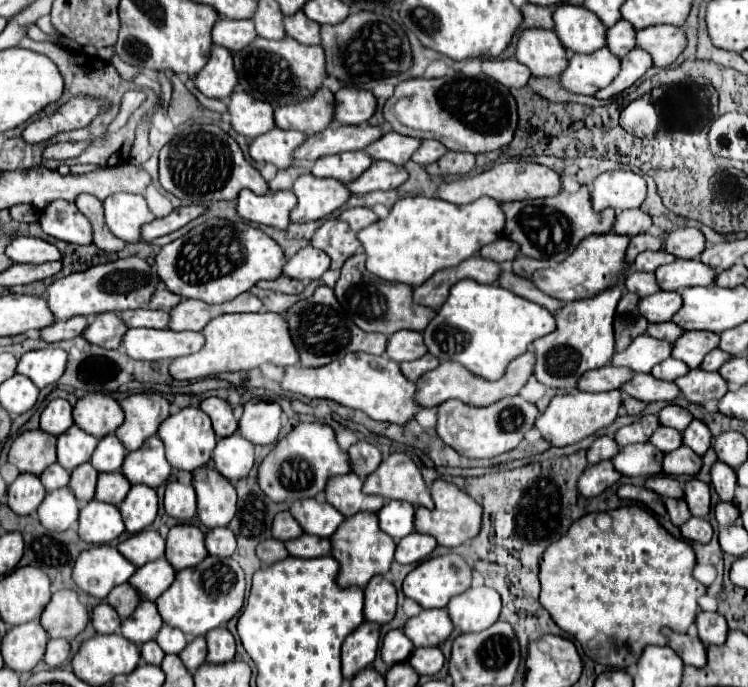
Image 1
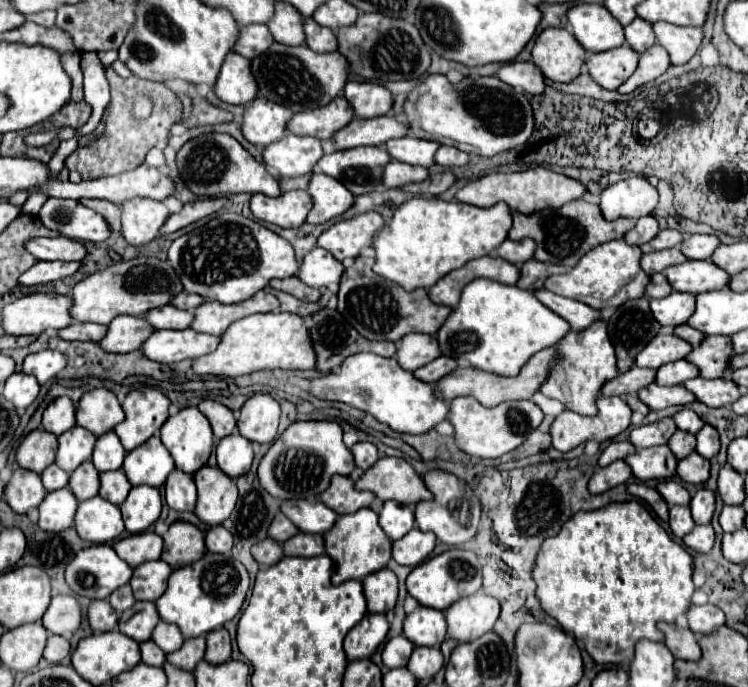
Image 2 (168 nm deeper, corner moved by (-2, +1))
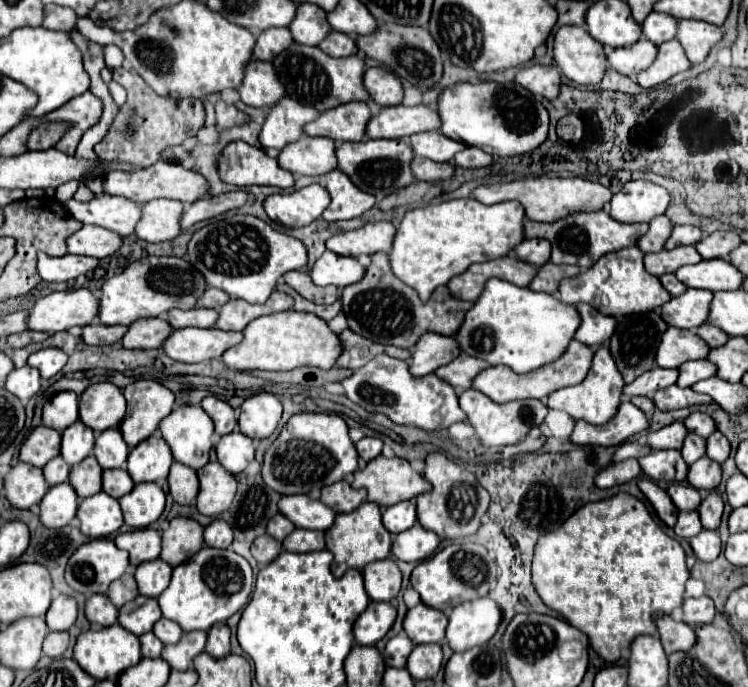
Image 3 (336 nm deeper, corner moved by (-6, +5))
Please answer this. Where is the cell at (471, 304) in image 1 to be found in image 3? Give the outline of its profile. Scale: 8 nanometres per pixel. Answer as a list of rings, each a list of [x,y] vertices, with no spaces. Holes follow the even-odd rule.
[[[490,279],[484,293],[466,313],[456,339],[460,349],[472,357],[480,357],[490,365],[506,365],[514,373],[530,373],[560,359],[580,323],[578,309],[558,301],[554,295],[536,293],[502,279]]]

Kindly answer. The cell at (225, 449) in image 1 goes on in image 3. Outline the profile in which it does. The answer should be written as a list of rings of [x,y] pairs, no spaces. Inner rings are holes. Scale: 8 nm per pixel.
[[[240,431],[228,433],[228,435],[220,437],[220,441],[216,443],[216,457],[218,457],[218,463],[228,473],[238,475],[254,459],[252,439],[246,437],[246,435],[242,435]]]

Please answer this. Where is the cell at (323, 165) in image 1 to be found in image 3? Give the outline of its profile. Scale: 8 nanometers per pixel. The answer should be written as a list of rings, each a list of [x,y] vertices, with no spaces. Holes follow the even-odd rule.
[[[366,139],[358,143],[342,143],[336,151],[336,157],[338,169],[344,171],[358,189],[372,195],[390,195],[416,181],[410,167],[414,151],[406,139]]]

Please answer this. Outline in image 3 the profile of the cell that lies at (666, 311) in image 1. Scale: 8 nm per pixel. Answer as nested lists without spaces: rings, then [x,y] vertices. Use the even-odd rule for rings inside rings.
[[[688,289],[686,293],[682,293],[682,297],[672,297],[662,307],[662,311],[660,311],[662,319],[668,325],[696,331],[708,319],[712,297],[714,297],[712,291]]]

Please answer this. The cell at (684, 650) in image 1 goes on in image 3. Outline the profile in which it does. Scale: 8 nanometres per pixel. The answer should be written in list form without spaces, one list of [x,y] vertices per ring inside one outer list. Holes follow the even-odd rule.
[[[658,615],[656,627],[666,653],[690,649],[696,643],[696,633],[684,621],[674,621],[670,615]]]

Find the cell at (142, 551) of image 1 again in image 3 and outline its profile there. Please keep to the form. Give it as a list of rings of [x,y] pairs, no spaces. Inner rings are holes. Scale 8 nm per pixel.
[[[134,529],[120,533],[114,539],[116,547],[130,553],[130,565],[136,567],[142,561],[152,561],[160,555],[160,531],[156,529]]]

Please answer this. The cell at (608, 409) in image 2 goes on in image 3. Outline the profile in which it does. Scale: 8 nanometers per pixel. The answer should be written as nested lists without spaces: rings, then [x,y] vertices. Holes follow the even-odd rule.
[[[624,401],[618,407],[616,417],[610,419],[606,425],[590,425],[586,421],[576,421],[570,441],[576,445],[618,447],[624,441],[628,441],[632,435],[638,435],[648,427],[650,421],[646,419],[646,415],[630,401]]]

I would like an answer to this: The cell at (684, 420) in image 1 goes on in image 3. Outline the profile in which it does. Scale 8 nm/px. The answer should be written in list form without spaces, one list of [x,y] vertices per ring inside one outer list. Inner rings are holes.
[[[692,413],[692,415],[686,417],[684,423],[686,423],[686,429],[690,433],[696,433],[696,435],[700,435],[704,439],[708,439],[716,431],[714,419],[710,415],[706,415],[706,413]]]

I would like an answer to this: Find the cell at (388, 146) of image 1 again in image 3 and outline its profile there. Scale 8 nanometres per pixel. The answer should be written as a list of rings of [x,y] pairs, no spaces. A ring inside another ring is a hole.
[[[440,131],[418,133],[418,135],[412,135],[408,141],[416,155],[428,157],[432,161],[452,161],[454,155],[466,147],[460,141],[454,141],[446,135],[442,135]]]

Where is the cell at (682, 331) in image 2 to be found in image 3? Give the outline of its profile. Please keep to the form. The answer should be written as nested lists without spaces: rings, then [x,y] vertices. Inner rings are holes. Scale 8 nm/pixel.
[[[704,323],[700,329],[698,329],[698,335],[702,335],[702,339],[710,345],[710,347],[722,347],[730,337],[726,333],[722,333],[722,329],[710,325],[710,323]]]

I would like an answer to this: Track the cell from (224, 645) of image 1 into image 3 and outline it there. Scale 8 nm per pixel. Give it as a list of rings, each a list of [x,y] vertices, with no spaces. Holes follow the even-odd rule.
[[[218,623],[208,631],[206,653],[216,659],[230,655],[230,629],[226,623]]]

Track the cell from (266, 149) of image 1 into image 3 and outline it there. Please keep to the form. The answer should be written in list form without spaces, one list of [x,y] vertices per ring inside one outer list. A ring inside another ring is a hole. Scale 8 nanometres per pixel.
[[[304,135],[296,141],[296,145],[288,145],[280,151],[278,163],[290,173],[320,177],[338,167],[336,145],[332,139]]]

